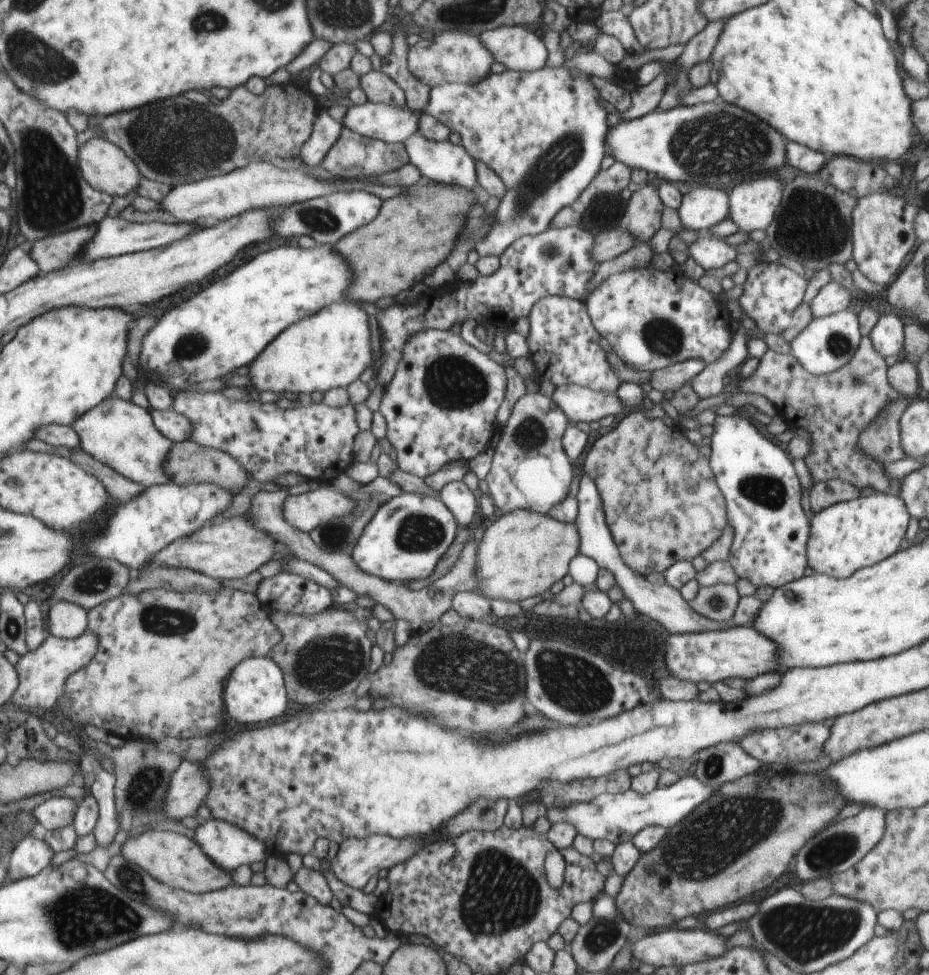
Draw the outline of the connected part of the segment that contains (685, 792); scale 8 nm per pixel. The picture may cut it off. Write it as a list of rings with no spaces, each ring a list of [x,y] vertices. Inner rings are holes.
[[[696,776],[681,777],[668,787],[657,787],[649,794],[639,794],[634,790],[626,790],[622,793],[604,793],[592,802],[580,802],[576,806],[566,808],[544,808],[540,804],[542,814],[548,816],[552,824],[556,822],[570,822],[576,828],[577,834],[582,834],[590,840],[606,839],[618,845],[619,843],[632,842],[632,838],[640,833],[640,830],[652,826],[670,829],[678,825],[688,814],[692,814],[698,806],[712,800],[718,788],[706,786]]]

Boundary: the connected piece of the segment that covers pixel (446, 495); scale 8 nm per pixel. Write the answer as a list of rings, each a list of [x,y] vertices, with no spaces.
[[[463,480],[446,484],[440,491],[440,498],[457,521],[458,529],[470,526],[478,510],[478,493],[470,491]]]

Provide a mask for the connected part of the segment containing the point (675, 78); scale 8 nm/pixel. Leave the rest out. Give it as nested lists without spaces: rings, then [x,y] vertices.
[[[678,58],[668,63],[665,63],[663,60],[654,60],[654,63],[662,68],[662,72],[668,74],[668,86],[666,86],[666,90],[662,94],[657,110],[671,110],[678,107],[681,96],[694,91],[694,86],[692,86],[692,82],[688,78],[690,70],[688,72],[680,70],[680,62],[678,64],[676,62],[678,62]]]

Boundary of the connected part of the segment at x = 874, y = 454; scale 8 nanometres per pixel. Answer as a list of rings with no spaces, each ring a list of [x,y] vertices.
[[[901,396],[896,402],[888,402],[884,414],[876,418],[864,432],[860,432],[858,448],[868,456],[882,463],[898,462],[906,458],[900,442],[899,419],[909,406],[911,399]]]

